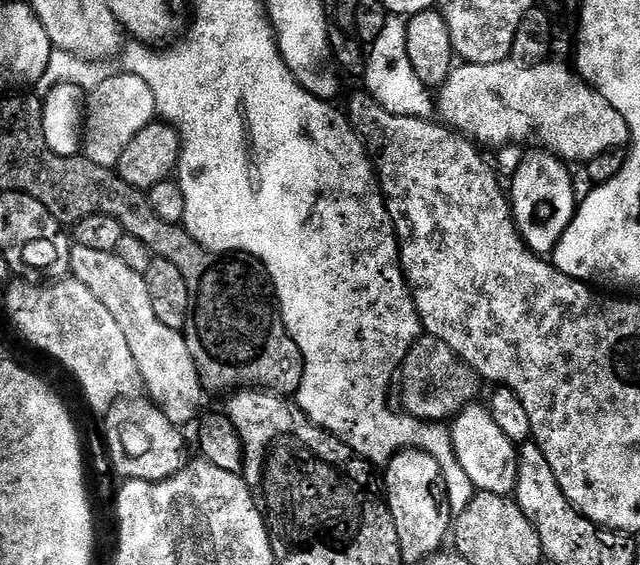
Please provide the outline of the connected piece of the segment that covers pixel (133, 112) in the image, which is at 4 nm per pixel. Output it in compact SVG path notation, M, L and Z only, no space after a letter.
M129 73L121 74L101 78L97 86L87 94L80 140L80 149L86 158L113 169L117 168L120 157L136 134L155 120L158 108L155 94L143 78Z

